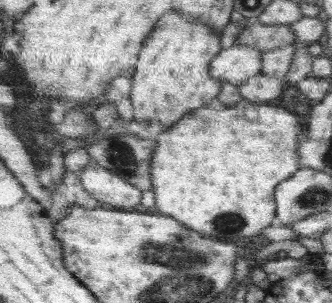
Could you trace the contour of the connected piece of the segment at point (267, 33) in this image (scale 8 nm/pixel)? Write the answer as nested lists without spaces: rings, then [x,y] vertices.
[[[254,23],[245,26],[238,34],[235,44],[248,44],[260,48],[262,52],[287,47],[295,39],[289,24],[266,25]]]

